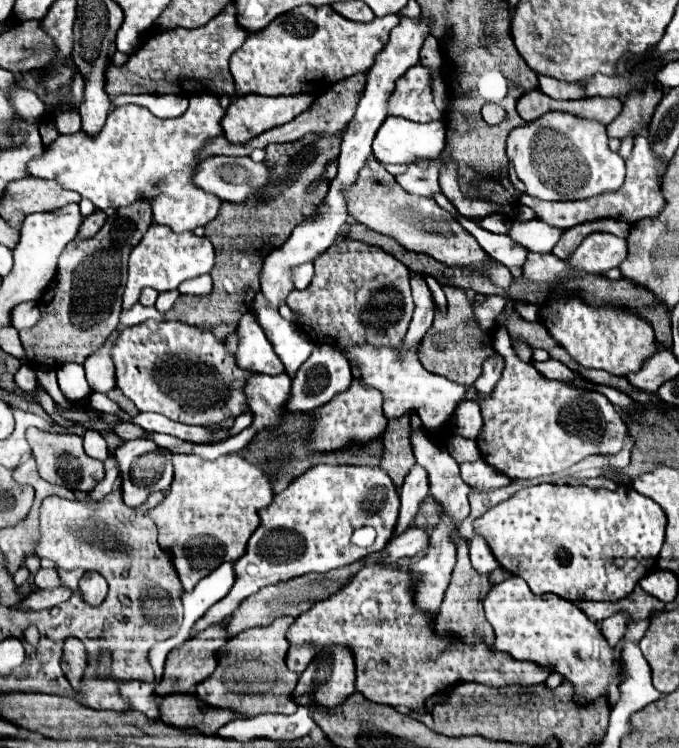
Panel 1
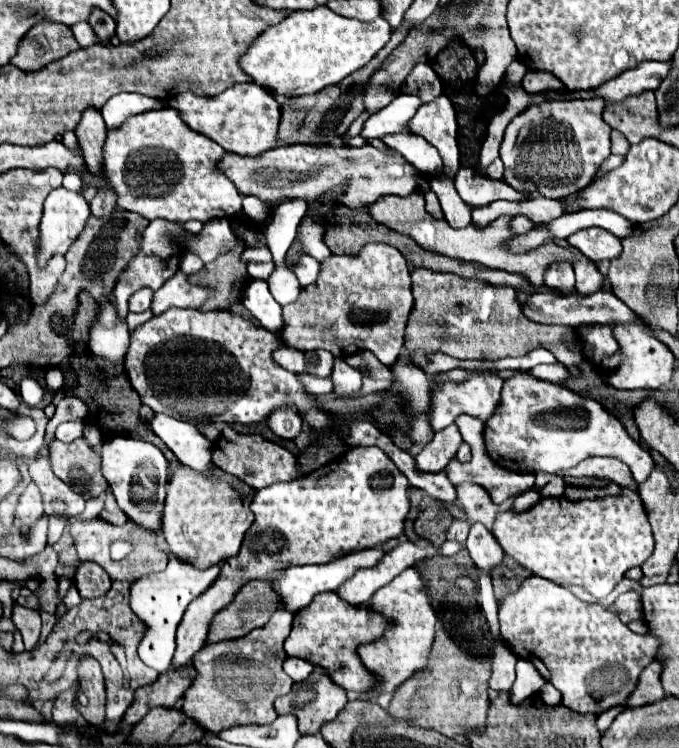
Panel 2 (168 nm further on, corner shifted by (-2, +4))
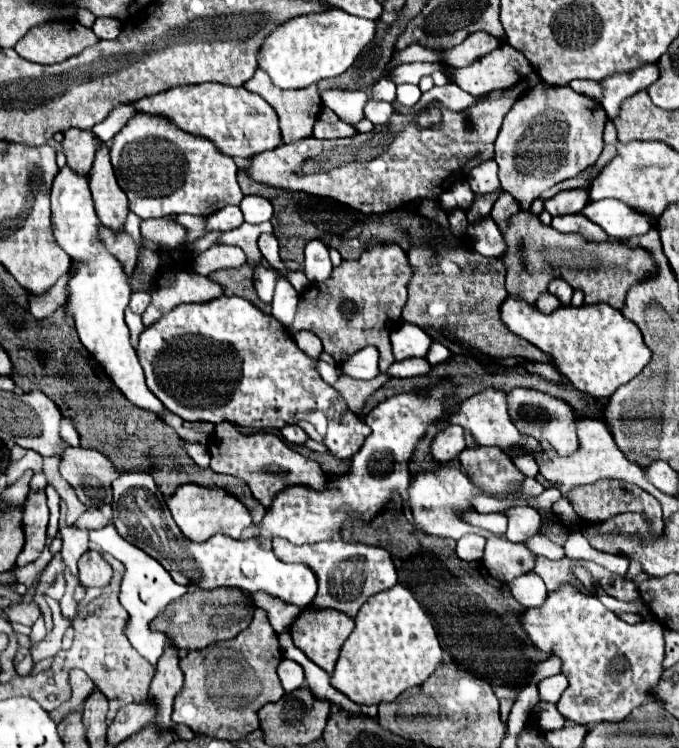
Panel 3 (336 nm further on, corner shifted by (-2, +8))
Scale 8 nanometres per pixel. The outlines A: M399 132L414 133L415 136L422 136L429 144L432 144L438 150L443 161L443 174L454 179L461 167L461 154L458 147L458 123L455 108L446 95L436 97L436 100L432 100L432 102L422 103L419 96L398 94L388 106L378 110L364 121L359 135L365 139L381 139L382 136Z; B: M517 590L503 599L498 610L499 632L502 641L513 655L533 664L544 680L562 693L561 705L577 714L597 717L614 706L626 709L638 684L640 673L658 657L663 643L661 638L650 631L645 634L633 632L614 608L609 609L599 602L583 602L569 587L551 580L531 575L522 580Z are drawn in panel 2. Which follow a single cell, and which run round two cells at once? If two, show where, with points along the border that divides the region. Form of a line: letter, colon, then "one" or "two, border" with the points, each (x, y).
A: two, border (423, 103), (407, 122), (409, 132)
B: one

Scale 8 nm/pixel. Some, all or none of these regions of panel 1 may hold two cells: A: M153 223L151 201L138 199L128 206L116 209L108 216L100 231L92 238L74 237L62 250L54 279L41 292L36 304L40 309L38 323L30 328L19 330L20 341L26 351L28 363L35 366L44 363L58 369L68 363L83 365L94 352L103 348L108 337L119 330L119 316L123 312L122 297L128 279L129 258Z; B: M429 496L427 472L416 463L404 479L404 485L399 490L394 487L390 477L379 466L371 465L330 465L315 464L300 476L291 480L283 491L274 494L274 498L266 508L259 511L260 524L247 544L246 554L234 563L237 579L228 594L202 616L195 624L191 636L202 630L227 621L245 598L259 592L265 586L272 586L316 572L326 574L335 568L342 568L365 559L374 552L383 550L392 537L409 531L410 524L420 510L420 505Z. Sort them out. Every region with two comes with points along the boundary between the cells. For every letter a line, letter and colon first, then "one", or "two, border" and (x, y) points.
A: one
B: two, border (398, 490), (400, 503), (392, 532), (393, 536)

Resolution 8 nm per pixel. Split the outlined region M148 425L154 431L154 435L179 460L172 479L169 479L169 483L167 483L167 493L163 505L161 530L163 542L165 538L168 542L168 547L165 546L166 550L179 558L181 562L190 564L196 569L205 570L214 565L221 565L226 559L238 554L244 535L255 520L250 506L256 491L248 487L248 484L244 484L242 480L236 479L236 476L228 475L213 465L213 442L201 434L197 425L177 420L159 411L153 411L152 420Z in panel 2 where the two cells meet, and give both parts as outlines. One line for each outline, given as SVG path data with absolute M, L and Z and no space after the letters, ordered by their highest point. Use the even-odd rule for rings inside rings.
M153 411L152 420L148 425L151 427L152 431L154 431L154 435L166 445L167 449L174 453L179 463L188 466L188 468L192 467L192 469L196 471L205 471L213 465L213 442L210 442L206 436L201 434L197 425L177 420L159 411Z
M177 463L177 468L167 483L163 505L162 540L166 538L166 550L181 562L196 569L205 570L236 556L244 535L252 526L255 517L250 509L256 491L236 476L224 473L211 465L205 471Z

